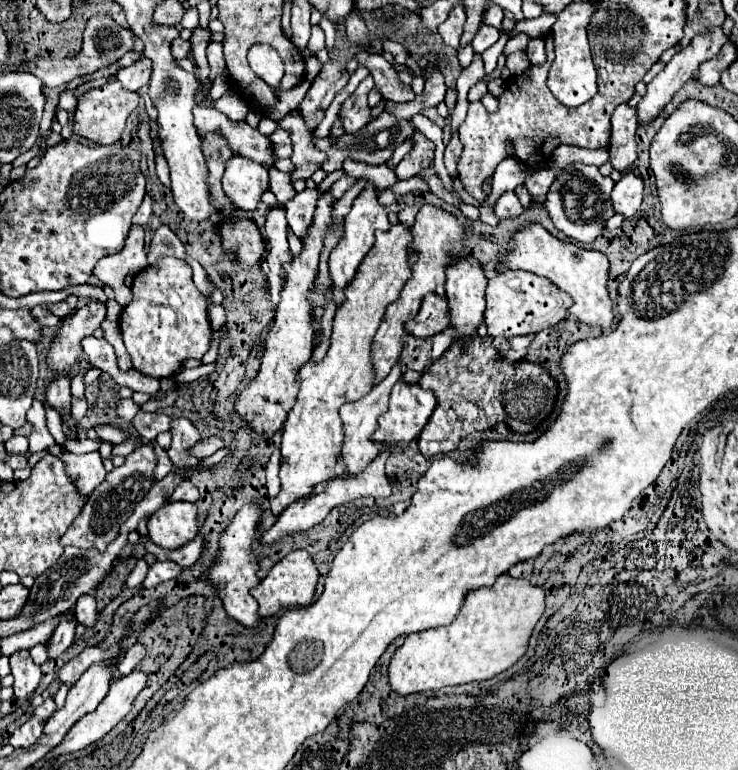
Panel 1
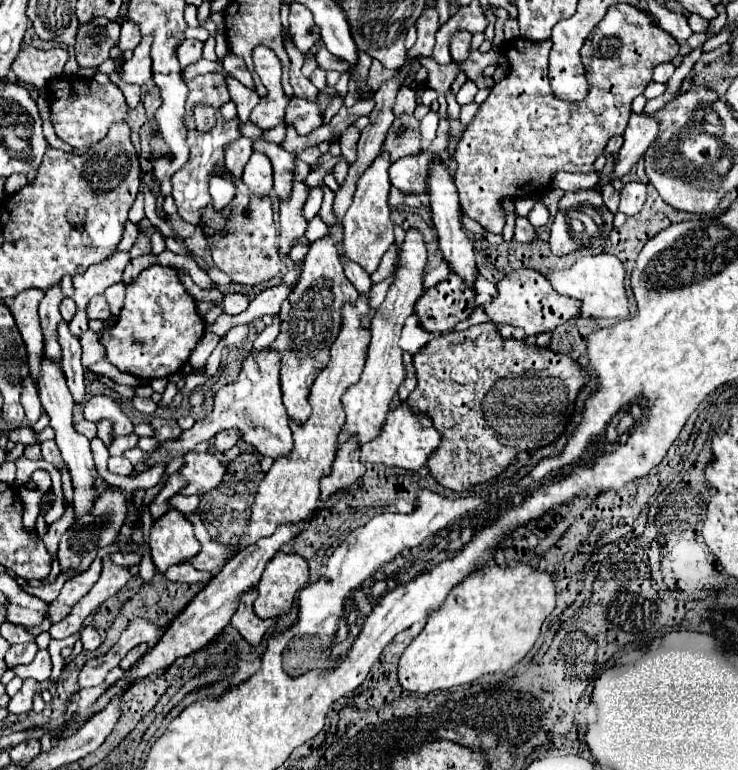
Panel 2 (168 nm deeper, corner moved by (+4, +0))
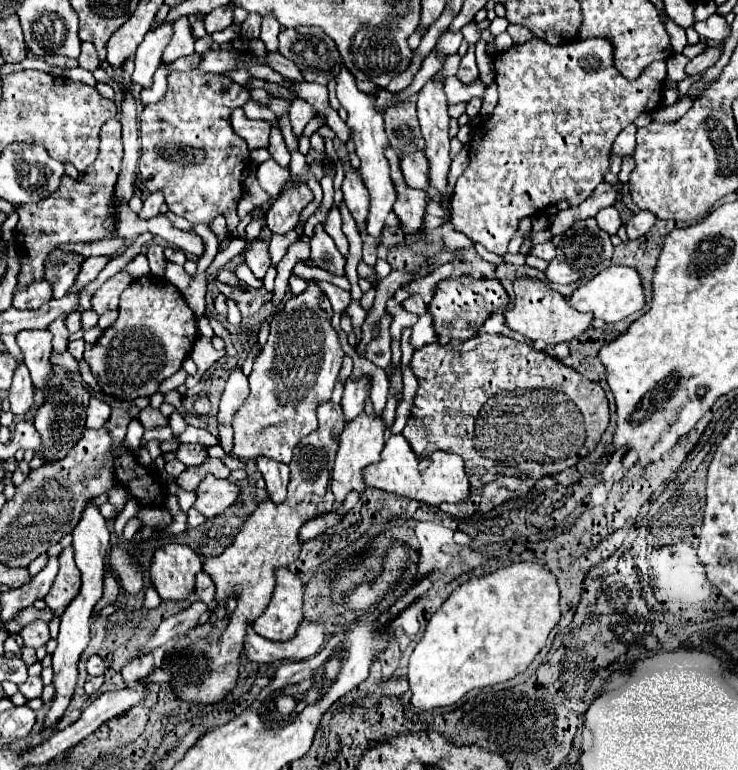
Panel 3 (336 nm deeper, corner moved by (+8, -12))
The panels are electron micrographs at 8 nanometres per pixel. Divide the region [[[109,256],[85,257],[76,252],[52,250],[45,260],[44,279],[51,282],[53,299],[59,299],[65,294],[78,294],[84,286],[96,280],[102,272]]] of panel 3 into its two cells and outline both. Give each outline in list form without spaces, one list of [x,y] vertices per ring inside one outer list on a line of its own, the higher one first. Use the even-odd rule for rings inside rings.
[[[55,249],[49,253],[45,260],[44,279],[51,282],[53,299],[59,299],[68,294],[85,260],[85,256],[76,252]]]
[[[105,255],[87,257],[86,260],[82,262],[75,283],[69,288],[68,293],[78,294],[79,291],[82,291],[84,286],[87,286],[89,283],[93,282],[93,280],[96,280],[97,275],[102,272],[109,262],[110,257]]]

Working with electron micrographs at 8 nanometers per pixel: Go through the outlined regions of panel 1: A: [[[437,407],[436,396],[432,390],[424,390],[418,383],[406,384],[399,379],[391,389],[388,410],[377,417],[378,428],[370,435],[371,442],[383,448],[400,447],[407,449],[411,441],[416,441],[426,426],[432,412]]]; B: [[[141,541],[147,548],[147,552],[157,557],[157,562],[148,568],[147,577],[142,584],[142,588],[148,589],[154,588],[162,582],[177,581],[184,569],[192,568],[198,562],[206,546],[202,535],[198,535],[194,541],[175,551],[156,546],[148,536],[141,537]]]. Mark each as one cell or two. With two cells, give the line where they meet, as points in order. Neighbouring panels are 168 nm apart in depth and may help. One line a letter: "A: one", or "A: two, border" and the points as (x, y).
A: one
B: two, border (157, 561), (170, 559), (183, 569)

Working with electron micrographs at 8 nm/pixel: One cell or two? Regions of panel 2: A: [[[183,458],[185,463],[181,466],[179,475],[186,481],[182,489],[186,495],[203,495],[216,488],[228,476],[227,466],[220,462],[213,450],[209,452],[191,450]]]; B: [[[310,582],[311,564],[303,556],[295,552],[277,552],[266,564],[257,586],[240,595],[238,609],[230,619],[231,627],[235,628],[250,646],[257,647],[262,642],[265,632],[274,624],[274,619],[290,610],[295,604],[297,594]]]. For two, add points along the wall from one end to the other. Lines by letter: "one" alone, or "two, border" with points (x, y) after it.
A: one
B: two, border (256, 587), (256, 594), (252, 603), (253, 611), (260, 617), (273, 619)

